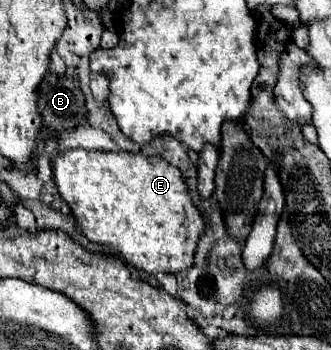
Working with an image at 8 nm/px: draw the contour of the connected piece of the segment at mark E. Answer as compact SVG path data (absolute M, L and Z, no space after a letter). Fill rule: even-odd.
M60 149L52 163L56 189L68 203L80 231L98 245L112 247L132 267L146 273L176 273L192 267L192 255L200 235L204 233L204 219L192 205L180 169L160 157L144 157L130 151L96 151L96 149Z

